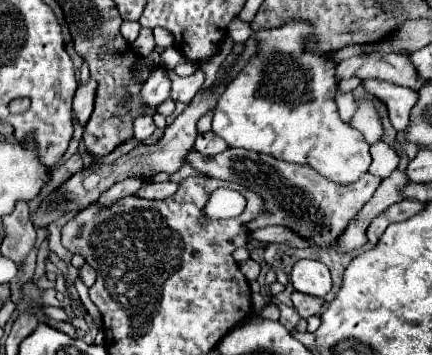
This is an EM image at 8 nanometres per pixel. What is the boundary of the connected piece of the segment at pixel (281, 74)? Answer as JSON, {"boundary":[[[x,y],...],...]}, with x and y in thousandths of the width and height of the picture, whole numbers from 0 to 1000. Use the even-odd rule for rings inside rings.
{"boundary":[[[671,59],[648,82],[597,93],[597,149],[574,172],[560,206],[532,228],[519,268],[505,279],[495,307],[491,369],[514,386],[528,414],[565,414],[579,425],[634,437],[676,459],[713,459],[736,487],[759,499],[782,521],[810,521],[838,487],[852,482],[856,431],[852,403],[829,380],[819,358],[806,358],[787,341],[782,307],[773,290],[778,234],[773,234],[773,183],[755,177],[755,166],[736,149],[718,149],[704,132],[704,115],[722,99],[718,76],[699,59]]]}

